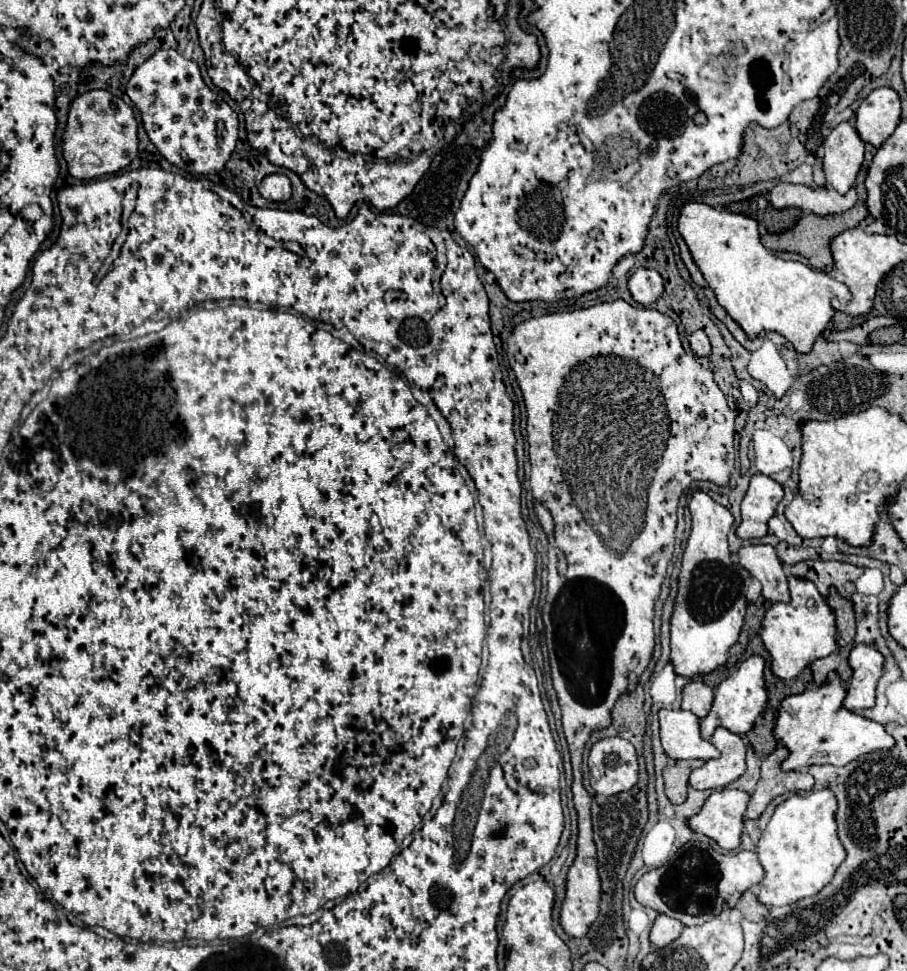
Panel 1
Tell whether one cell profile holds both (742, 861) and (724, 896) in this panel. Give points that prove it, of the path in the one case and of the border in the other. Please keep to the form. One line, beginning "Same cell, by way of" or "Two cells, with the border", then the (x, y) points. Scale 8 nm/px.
Same cell, by way of (736, 879)

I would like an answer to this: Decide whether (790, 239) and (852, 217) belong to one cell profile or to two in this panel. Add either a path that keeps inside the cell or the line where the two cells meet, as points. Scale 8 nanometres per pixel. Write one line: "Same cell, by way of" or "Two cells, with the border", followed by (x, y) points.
Same cell, by way of (821, 231)

